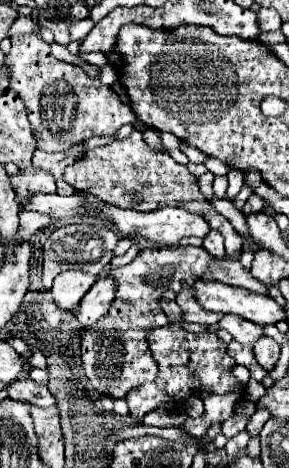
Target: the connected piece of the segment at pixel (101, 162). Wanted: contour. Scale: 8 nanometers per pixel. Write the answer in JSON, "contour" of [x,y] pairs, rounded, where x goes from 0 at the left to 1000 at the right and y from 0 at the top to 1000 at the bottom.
{"contour":[[[457,280],[450,293],[422,301],[388,301],[360,314],[325,314],[304,323],[277,344],[221,361],[221,387],[249,395],[263,408],[311,412],[339,425],[353,425],[374,438],[415,442],[415,447],[464,447],[464,451],[540,451],[561,442],[637,442],[664,455],[699,459],[720,468],[727,485],[761,494],[775,506],[782,541],[803,553],[830,549],[844,511],[810,494],[803,476],[768,464],[692,412],[685,382],[637,357],[616,353],[588,331],[519,323],[505,301],[491,297],[484,280]]]}

